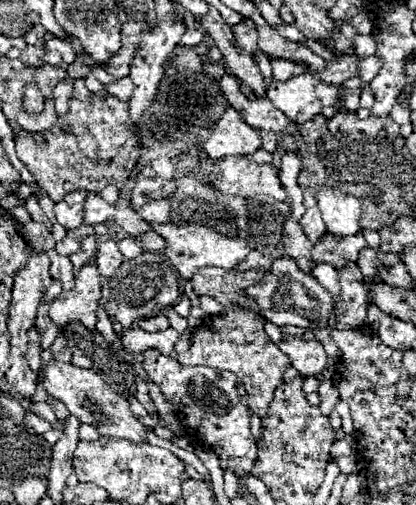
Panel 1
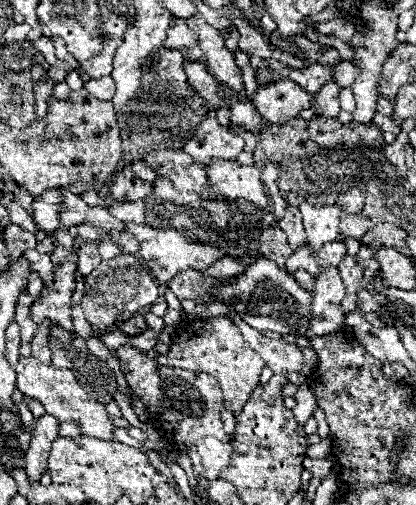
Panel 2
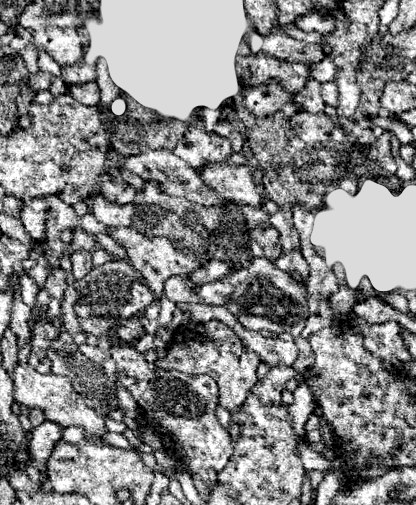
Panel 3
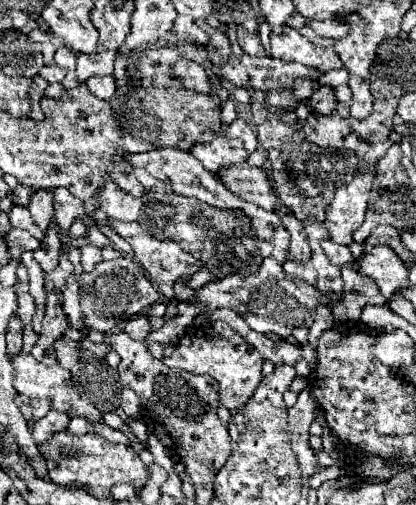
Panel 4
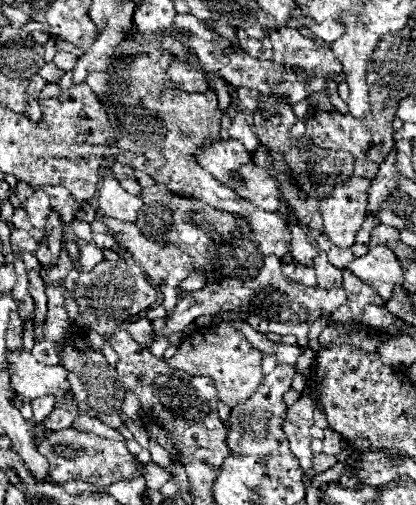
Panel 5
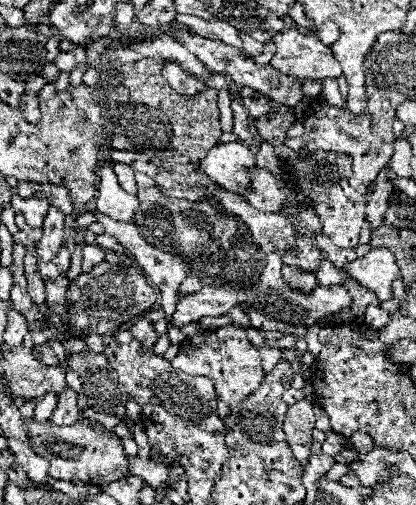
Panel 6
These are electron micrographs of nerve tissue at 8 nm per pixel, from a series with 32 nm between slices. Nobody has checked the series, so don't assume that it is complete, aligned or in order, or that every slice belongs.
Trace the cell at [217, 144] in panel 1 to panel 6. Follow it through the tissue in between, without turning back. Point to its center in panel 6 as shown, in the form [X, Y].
[229, 165]

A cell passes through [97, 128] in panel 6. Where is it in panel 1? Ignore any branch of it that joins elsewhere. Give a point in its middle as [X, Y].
[94, 143]

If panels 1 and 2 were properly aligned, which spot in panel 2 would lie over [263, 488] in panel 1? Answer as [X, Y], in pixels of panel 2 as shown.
[237, 491]

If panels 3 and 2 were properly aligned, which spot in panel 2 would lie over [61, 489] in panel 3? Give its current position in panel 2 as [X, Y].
[59, 482]

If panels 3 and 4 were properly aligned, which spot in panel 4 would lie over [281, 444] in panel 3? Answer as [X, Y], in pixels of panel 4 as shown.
[281, 446]

